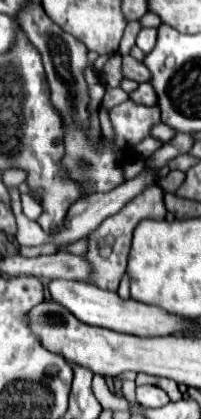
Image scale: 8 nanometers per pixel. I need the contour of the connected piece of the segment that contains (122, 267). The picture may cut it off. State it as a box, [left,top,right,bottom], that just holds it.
[84,185,166,291]

